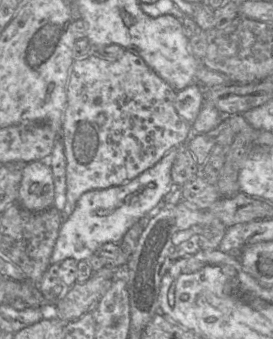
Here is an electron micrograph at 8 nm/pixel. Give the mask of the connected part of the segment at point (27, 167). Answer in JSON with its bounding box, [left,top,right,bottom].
[16,161,54,212]

